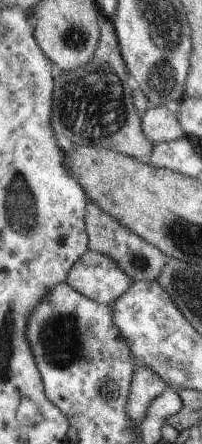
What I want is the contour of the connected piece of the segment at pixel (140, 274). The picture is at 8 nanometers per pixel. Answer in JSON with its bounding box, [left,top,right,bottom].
[86,201,169,281]

